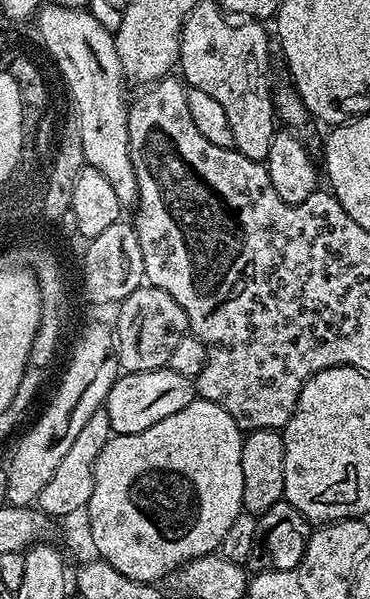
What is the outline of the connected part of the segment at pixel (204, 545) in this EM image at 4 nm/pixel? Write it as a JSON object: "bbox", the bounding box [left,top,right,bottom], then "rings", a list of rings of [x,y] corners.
{"bbox":[87,399,243,583],"rings":[[[195,399],[187,407],[183,407],[183,411],[175,411],[175,415],[170,415],[160,423],[155,423],[155,427],[147,427],[147,431],[139,431],[135,435],[118,433],[110,436],[93,468],[93,490],[87,506],[96,556],[102,561],[111,563],[111,567],[115,567],[115,571],[127,575],[127,579],[157,583],[160,582],[160,577],[165,577],[168,573],[169,576],[176,574],[181,566],[195,560],[196,557],[216,554],[223,543],[223,535],[227,535],[231,523],[235,523],[237,516],[243,512],[241,508],[243,499],[242,440],[243,430],[237,426],[235,419],[231,419],[231,415],[227,415],[227,411],[223,411],[223,407],[200,399]]]}

